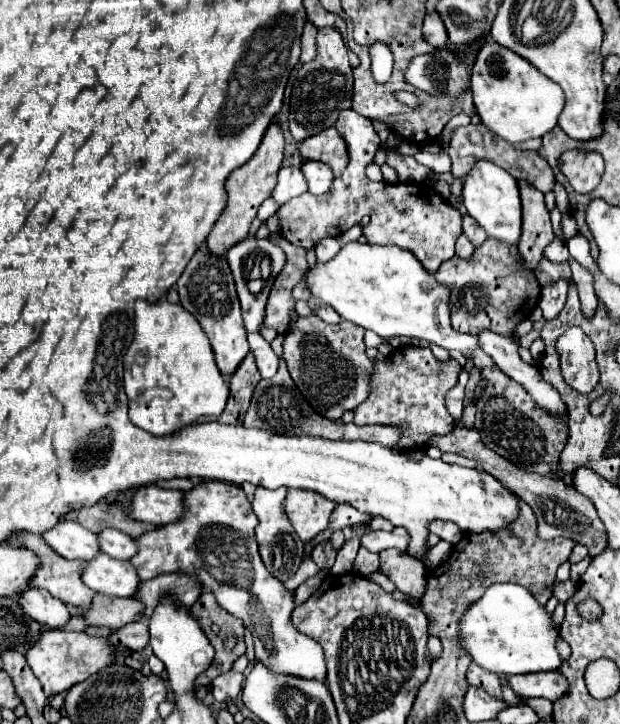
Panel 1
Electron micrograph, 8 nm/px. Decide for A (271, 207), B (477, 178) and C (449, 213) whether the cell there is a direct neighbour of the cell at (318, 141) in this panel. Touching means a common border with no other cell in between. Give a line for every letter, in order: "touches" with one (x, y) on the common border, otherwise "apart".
A: apart
B: apart
C: touches (346, 147)

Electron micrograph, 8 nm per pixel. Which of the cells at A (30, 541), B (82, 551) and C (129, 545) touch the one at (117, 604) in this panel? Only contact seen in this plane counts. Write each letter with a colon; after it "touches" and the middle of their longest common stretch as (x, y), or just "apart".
A: touches (89, 607)
B: apart
C: apart

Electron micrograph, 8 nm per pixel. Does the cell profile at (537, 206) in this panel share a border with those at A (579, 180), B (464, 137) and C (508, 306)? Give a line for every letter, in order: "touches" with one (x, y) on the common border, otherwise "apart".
A: apart
B: touches (532, 185)
C: touches (523, 260)

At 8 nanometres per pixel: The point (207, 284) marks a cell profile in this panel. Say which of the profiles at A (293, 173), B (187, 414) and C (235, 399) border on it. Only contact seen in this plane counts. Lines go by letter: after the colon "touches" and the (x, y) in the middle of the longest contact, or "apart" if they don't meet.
A: apart
B: touches (206, 337)
C: touches (237, 366)

